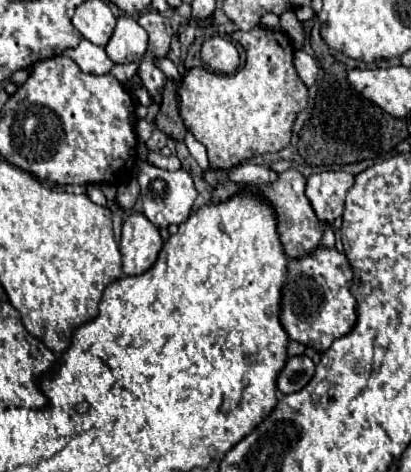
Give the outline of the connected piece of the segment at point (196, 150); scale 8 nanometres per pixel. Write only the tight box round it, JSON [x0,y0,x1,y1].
[185,133,215,171]

